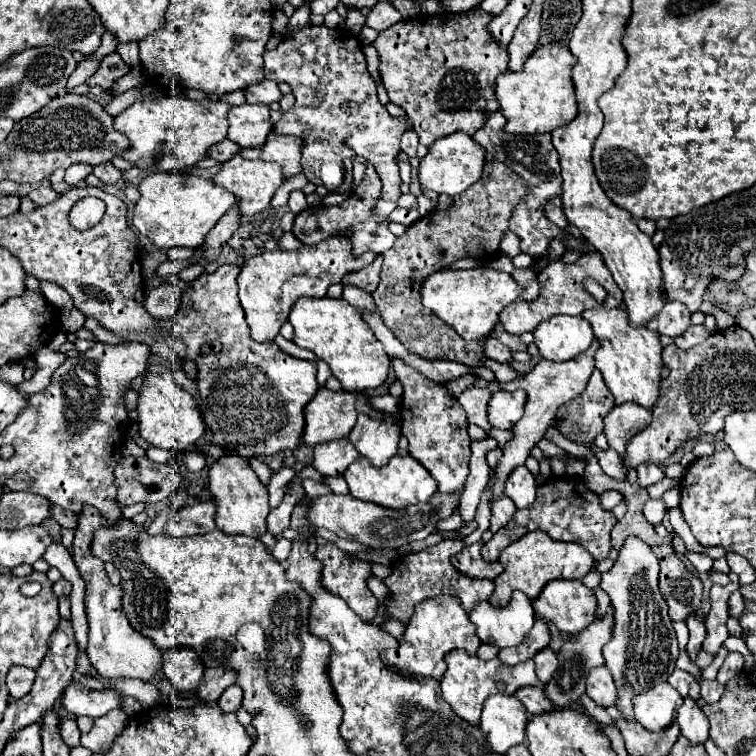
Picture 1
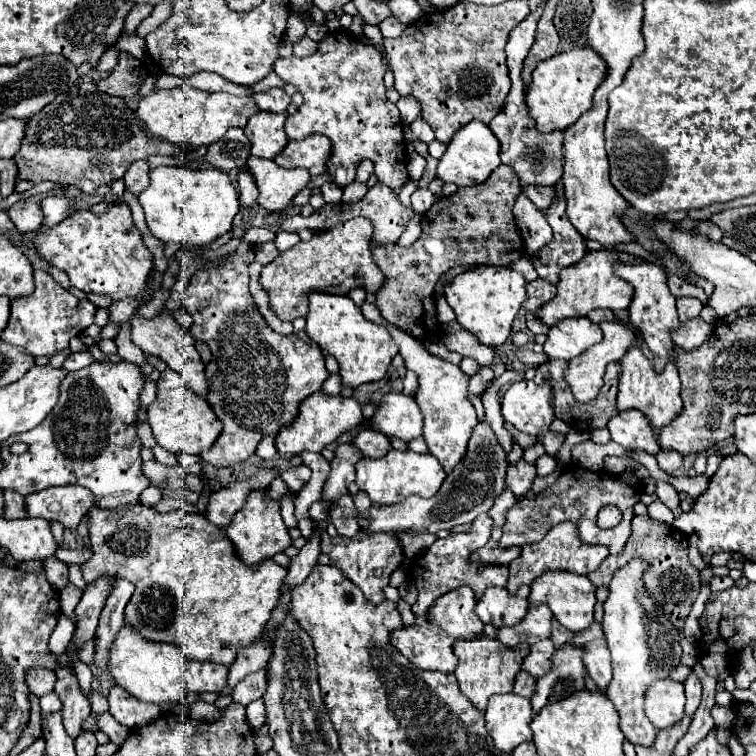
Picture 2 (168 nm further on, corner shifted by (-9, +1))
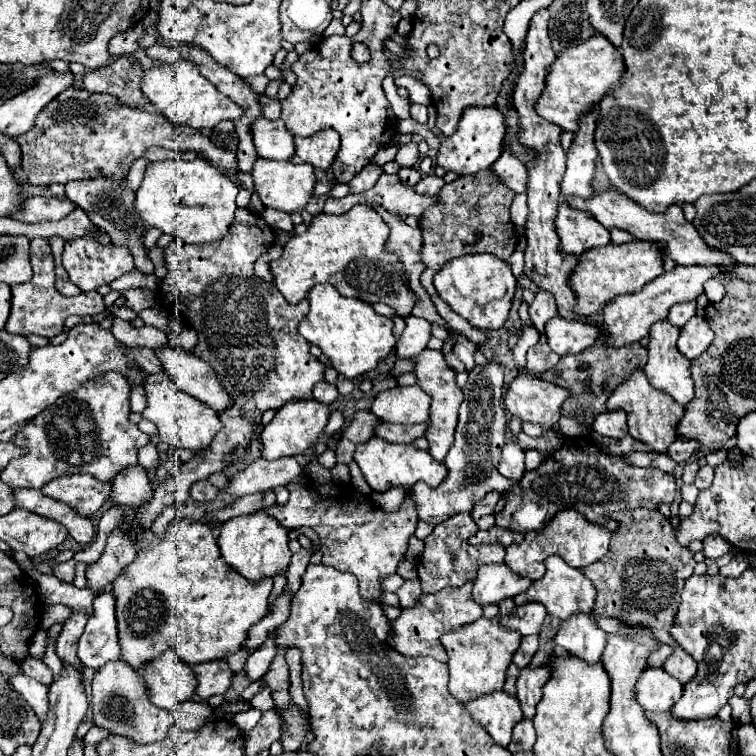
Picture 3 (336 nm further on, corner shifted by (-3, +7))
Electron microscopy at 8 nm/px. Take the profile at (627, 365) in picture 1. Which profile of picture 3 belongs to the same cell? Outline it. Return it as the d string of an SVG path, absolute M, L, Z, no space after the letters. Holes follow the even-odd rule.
M642 368L632 370L630 378L626 378L608 398L608 410L622 408L628 414L628 434L640 442L646 442L654 452L666 452L672 440L678 438L676 422L684 416L684 408L680 408L666 392L652 388L644 376Z

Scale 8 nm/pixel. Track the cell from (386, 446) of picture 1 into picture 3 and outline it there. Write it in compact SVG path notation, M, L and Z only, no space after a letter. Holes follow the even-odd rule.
M394 386L380 392L372 412L390 424L422 424L428 420L430 396L420 386Z

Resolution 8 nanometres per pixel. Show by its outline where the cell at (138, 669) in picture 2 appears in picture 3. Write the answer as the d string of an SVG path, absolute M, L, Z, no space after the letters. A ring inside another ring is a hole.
M168 648L156 660L136 670L148 688L148 698L158 708L172 710L178 702L188 700L196 690L196 676L188 664Z

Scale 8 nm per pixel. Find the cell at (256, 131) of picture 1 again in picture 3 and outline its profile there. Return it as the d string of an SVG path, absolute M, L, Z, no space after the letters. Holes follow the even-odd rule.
M256 120L252 124L252 140L260 158L288 160L294 154L294 136L288 132L284 120Z

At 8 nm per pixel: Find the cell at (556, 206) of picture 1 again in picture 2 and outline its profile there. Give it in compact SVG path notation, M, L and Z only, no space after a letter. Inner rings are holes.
M522 186L522 194L538 208L538 210L546 210L550 206L550 202L554 200L554 188L550 186Z

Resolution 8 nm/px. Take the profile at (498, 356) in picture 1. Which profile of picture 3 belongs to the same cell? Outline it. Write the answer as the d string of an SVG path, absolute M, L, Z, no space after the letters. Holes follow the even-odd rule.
M536 344L528 350L528 370L530 374L540 374L540 372L546 372L548 368L556 366L556 362L560 360L560 356L556 352L552 352L546 344Z

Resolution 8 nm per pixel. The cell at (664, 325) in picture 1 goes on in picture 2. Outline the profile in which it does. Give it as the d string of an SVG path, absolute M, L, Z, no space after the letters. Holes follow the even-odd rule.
M694 318L688 320L686 324L680 324L680 328L674 330L672 338L676 346L680 346L682 350L696 350L710 338L710 334L712 334L712 326L706 324L702 318Z

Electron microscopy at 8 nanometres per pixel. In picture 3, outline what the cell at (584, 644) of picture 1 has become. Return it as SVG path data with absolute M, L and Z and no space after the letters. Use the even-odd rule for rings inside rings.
M548 664L520 670L518 682L516 682L516 688L518 688L516 698L520 700L526 718L534 716L534 708L540 702L540 690L550 680L550 676L552 676L552 668Z

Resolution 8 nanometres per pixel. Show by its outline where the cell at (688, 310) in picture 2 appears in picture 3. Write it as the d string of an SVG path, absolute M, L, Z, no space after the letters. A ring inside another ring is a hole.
M690 300L690 302L680 302L680 304L674 304L674 306L670 308L668 320L670 320L674 326L682 328L694 314L696 314L696 302L694 302L694 300Z

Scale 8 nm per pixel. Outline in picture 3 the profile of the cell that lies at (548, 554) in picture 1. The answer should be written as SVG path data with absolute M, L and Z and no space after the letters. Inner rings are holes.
M568 508L558 512L542 532L528 532L520 544L512 544L506 548L506 566L516 572L518 576L536 580L544 576L544 560L552 554L562 556L570 566L586 568L588 564L600 560L608 552L610 532L598 524L588 522L580 512Z

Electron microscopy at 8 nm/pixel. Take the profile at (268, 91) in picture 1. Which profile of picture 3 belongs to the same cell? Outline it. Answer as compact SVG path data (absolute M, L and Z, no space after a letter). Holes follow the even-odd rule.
M266 94L260 96L260 106L262 106L262 116L268 120L280 118L280 102L276 98L270 98Z

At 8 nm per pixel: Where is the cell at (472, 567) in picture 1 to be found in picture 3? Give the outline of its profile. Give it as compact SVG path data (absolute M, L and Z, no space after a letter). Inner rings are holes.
M494 526L490 530L478 530L472 538L468 538L468 544L502 544L506 548L522 540L524 540L524 534L516 534L516 532Z

